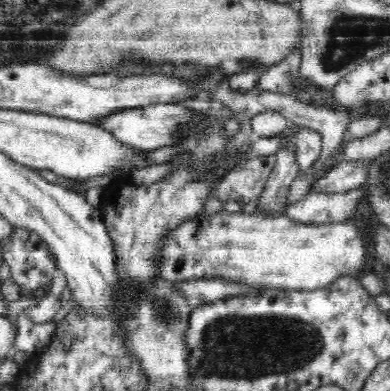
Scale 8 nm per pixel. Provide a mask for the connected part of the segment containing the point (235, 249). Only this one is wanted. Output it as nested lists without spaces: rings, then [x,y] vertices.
[[[219,210],[210,215],[201,212],[195,218],[188,218],[187,222],[176,226],[175,230],[168,232],[168,236],[163,239],[162,248],[159,251],[159,257],[156,258],[156,265],[159,266],[160,278],[163,280],[183,281],[184,279],[192,279],[192,274],[212,274],[212,270],[220,270],[220,274],[232,274],[232,278],[248,278],[248,282],[268,282],[268,286],[272,286],[272,291],[278,289],[290,290],[318,290],[327,288],[336,280],[344,276],[362,276],[366,274],[366,260],[368,260],[368,234],[362,226],[360,220],[345,220],[340,222],[322,223],[322,224],[300,224],[288,219],[284,214],[271,214],[270,216],[242,214],[241,212],[229,213],[225,210]]]

